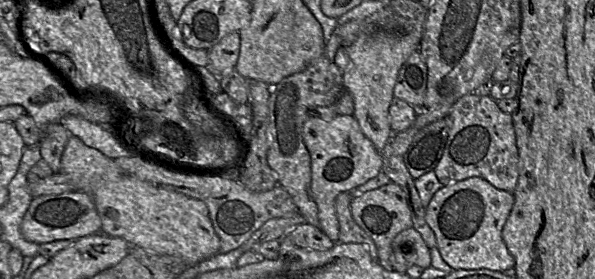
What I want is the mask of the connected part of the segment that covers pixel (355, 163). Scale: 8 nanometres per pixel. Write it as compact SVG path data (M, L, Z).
M337 115L331 120L308 116L303 125L303 140L311 156L311 192L318 206L319 228L335 243L339 243L339 221L336 199L340 193L357 189L382 172L383 160L373 143L364 135L353 115Z

